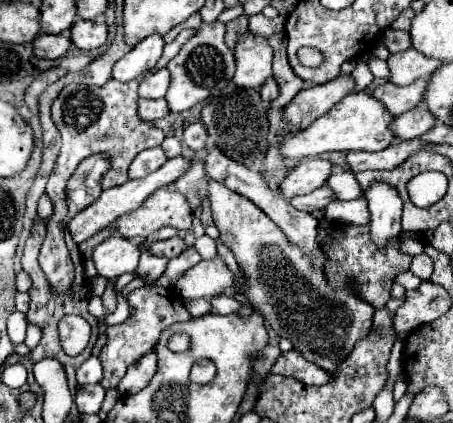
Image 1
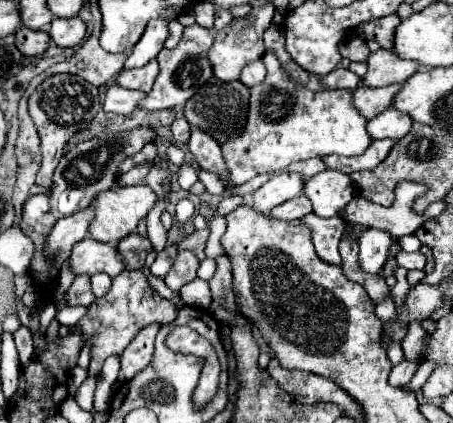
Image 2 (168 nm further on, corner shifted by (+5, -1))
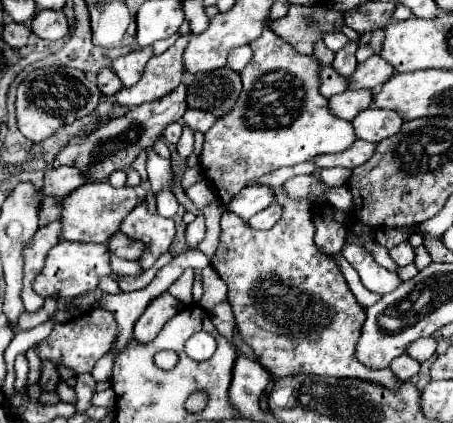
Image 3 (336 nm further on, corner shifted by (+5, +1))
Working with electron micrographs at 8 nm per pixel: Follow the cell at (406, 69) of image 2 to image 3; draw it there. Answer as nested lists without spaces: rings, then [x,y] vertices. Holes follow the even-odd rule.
[[[371,55],[365,63],[357,65],[347,83],[349,89],[379,89],[393,73],[393,65],[389,65],[381,55]]]

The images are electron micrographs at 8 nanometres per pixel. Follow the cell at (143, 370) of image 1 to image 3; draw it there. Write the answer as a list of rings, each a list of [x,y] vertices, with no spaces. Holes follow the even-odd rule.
[[[169,293],[159,295],[155,301],[149,303],[149,307],[145,309],[145,313],[137,319],[135,323],[135,331],[133,331],[133,339],[137,343],[149,343],[153,341],[159,331],[163,329],[163,325],[181,309],[181,301],[177,301],[175,297],[171,297]]]

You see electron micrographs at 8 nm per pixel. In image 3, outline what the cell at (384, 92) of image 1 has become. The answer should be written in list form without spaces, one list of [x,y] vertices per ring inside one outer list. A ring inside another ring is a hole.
[[[359,89],[359,91],[345,91],[341,95],[335,95],[329,99],[331,113],[335,113],[341,119],[353,121],[361,111],[369,109],[373,105],[373,91],[371,89]]]

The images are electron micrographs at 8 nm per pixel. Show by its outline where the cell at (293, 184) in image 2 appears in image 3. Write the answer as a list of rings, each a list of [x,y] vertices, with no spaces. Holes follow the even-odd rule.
[[[247,185],[235,197],[235,201],[231,201],[229,211],[237,213],[239,217],[243,217],[247,221],[255,213],[263,211],[265,207],[269,207],[275,201],[277,201],[277,195],[275,195],[275,189],[273,187],[269,187],[269,185]]]

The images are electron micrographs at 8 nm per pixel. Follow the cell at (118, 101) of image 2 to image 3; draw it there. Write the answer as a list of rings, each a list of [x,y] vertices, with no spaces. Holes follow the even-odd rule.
[[[105,69],[103,73],[97,75],[97,85],[99,85],[101,93],[107,95],[107,97],[109,97],[109,95],[115,95],[115,93],[119,93],[119,91],[123,89],[121,79],[119,79],[111,69]]]

